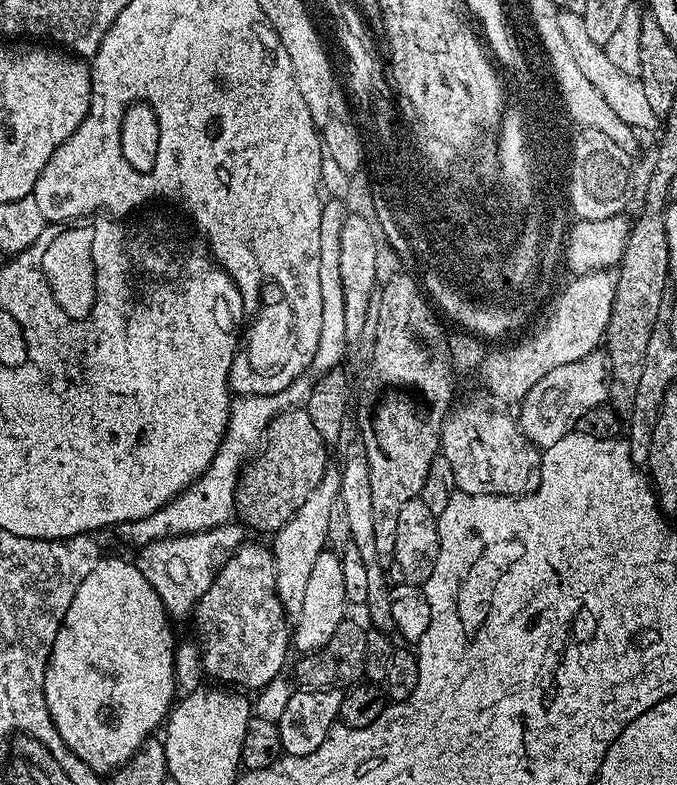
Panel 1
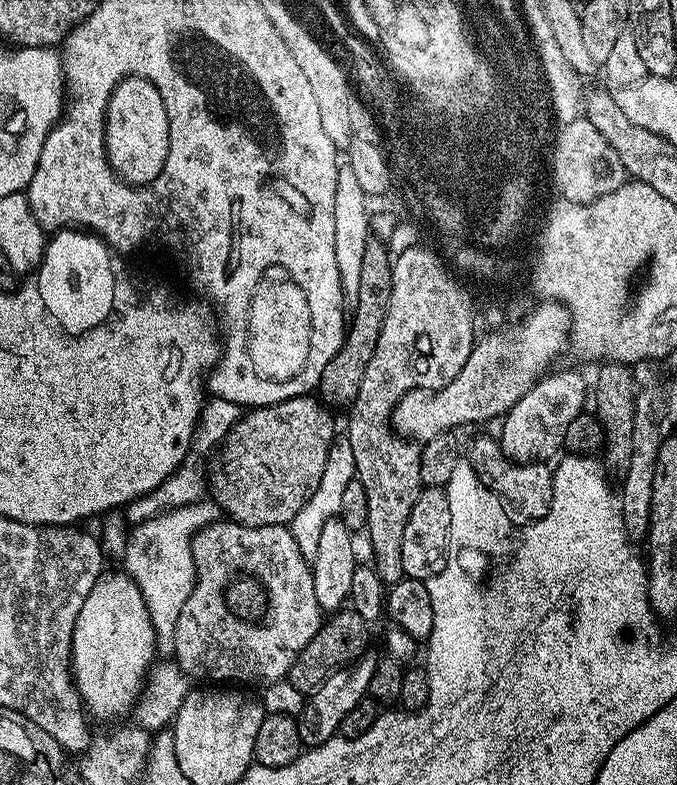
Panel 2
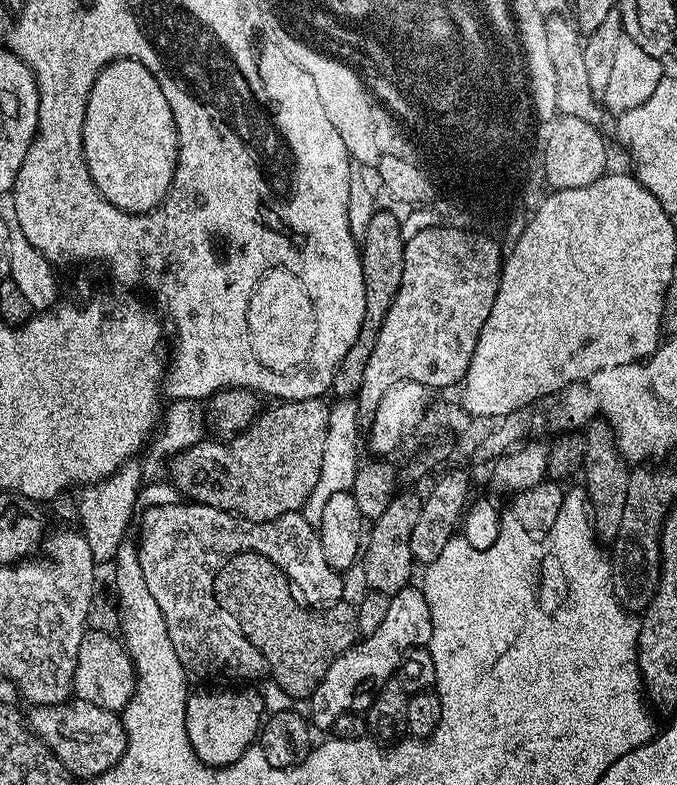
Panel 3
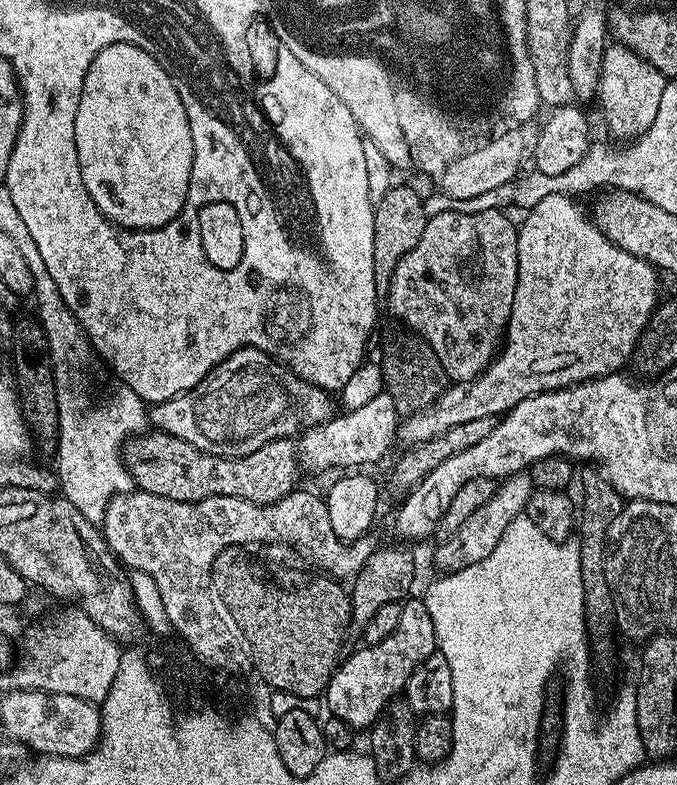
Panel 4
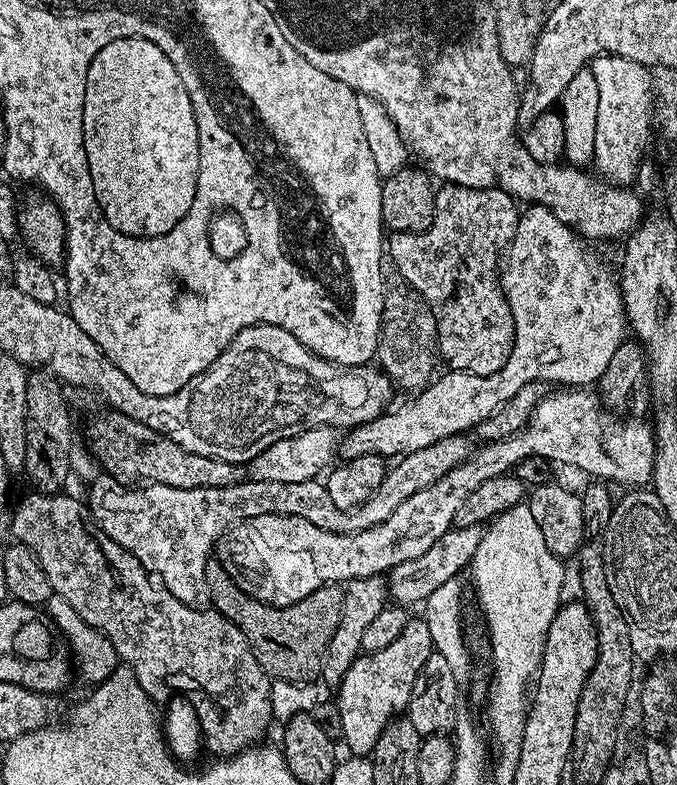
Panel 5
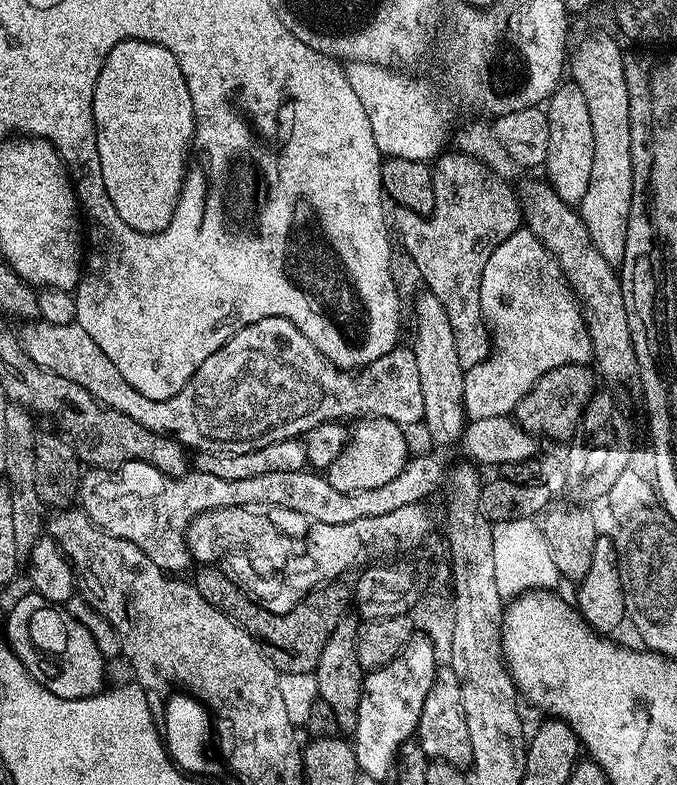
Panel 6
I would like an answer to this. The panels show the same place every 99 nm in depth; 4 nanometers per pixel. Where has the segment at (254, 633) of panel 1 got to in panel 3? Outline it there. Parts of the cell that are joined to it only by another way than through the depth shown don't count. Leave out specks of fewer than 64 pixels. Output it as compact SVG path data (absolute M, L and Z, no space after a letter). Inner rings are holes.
M177 502L175 504L153 504L143 509L144 517L140 520L140 540L138 539L138 547L136 553L140 559L142 566L142 578L146 578L146 586L150 589L150 595L154 598L154 602L158 602L158 610L162 610L162 618L168 627L170 634L170 642L174 642L174 654L178 654L178 658L182 662L185 673L196 676L221 676L224 682L256 682L260 675L265 675L266 665L262 654L248 641L242 634L242 630L233 620L232 615L224 611L224 607L216 600L216 591L214 590L214 582L216 581L216 572L220 565L232 556L237 556L239 552L257 552L266 558L270 558L270 562L274 562L274 566L278 566L288 575L288 582L298 593L299 599L308 606L327 606L337 603L341 599L340 596L344 592L344 580L337 569L330 566L330 562L326 562L326 550L322 550L322 542L320 541L319 531L314 525L304 517L303 511L291 512L290 514L282 514L273 520L247 520L245 516L237 516L235 512L223 512L209 504L194 504L191 502Z

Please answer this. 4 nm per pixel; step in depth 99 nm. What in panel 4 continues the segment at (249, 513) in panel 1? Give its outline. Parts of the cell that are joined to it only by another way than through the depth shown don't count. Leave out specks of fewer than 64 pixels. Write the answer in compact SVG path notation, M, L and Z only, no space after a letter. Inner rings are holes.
M148 430L128 440L123 448L123 460L139 491L158 494L158 498L170 498L174 502L229 496L255 504L273 504L294 491L296 475L302 472L297 445L288 438L266 442L266 446L258 446L254 454L215 456L190 446L190 442L182 442L182 438Z

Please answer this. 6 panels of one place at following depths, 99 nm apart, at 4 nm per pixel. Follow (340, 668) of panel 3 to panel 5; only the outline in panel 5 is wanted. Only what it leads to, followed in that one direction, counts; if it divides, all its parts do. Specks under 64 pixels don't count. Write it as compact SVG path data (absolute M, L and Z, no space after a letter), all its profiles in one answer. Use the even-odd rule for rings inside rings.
M412 618L390 646L361 654L350 666L340 680L340 693L334 696L334 701L342 716L342 740L344 744L348 743L352 756L367 757L374 750L384 728L407 709L420 668L426 666L426 658L430 658L433 651L427 619Z

